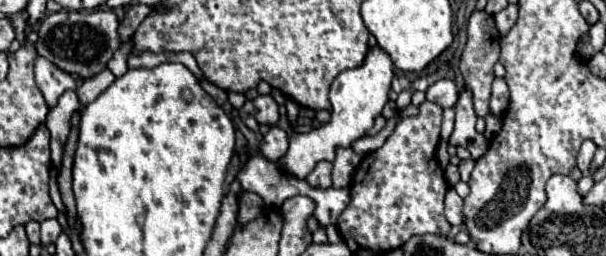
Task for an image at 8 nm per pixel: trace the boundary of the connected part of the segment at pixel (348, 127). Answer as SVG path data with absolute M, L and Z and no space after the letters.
M380 48L370 50L362 66L354 70L344 70L332 82L330 88L330 102L332 102L330 120L318 128L312 128L310 132L292 132L288 152L276 162L278 168L282 168L282 172L290 172L290 176L298 180L304 180L320 160L332 162L338 146L348 148L352 142L362 138L374 126L374 120L382 114L382 108L388 102L392 76L394 76L394 66L388 54Z

